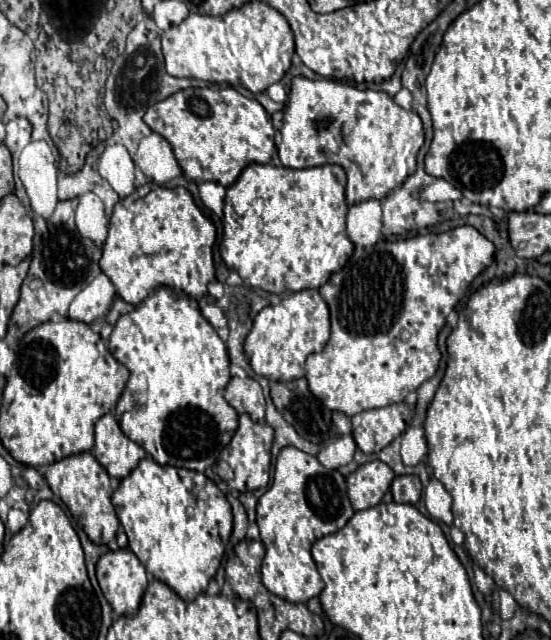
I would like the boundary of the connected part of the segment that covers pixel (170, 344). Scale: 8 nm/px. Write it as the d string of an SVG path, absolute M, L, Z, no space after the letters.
M158 286L132 312L118 318L108 340L108 350L130 370L130 380L116 406L116 420L122 432L140 444L158 464L196 472L204 472L216 464L222 448L238 428L238 412L224 400L224 388L230 380L226 344L218 336L218 330L204 318L198 304L184 292Z

